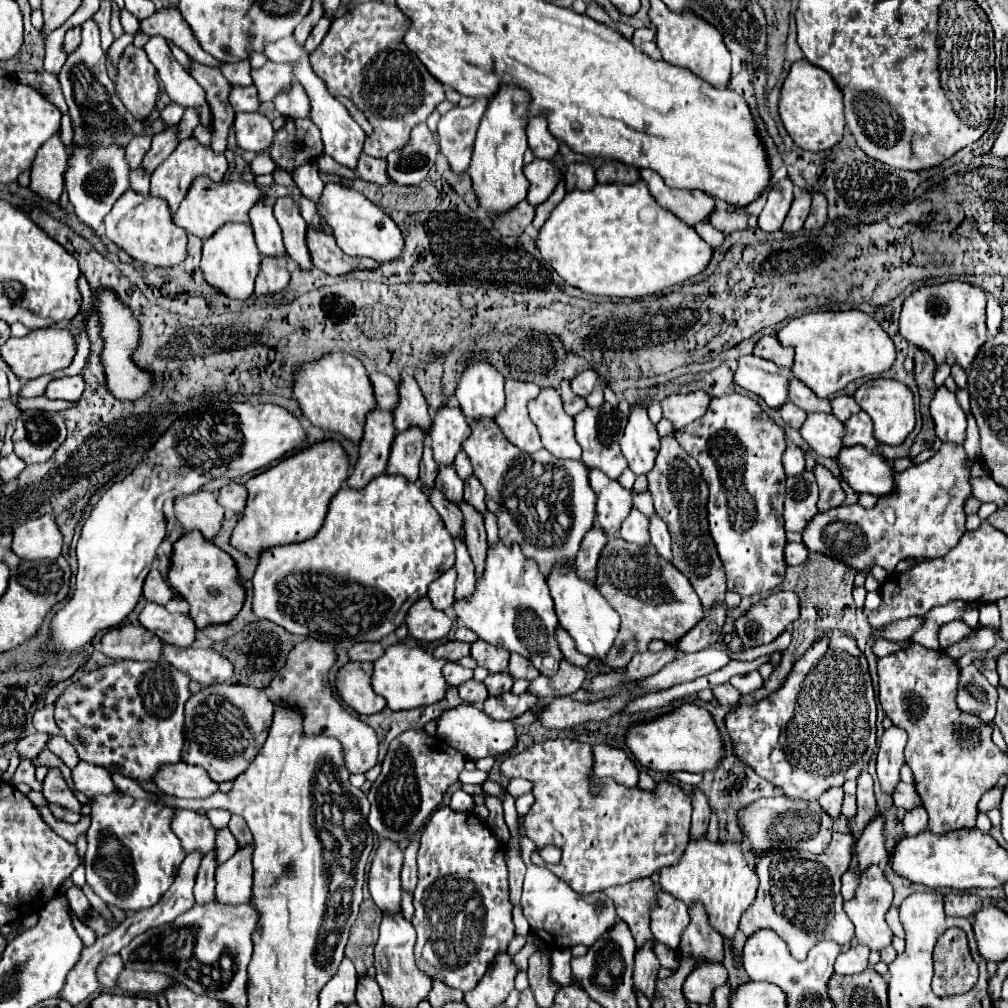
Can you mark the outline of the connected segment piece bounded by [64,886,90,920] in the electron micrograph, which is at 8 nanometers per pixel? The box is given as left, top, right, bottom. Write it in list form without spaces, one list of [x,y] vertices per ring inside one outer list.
[[[72,886],[72,888],[68,888],[64,894],[66,894],[66,898],[68,898],[68,904],[70,904],[70,908],[72,908],[72,910],[78,914],[78,918],[82,920],[82,918],[86,916],[88,908],[90,908],[90,902],[88,902],[88,898],[84,896],[82,888],[78,888],[78,886]]]

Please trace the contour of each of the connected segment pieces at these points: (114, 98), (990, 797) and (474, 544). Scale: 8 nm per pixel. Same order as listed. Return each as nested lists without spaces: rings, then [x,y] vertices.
[[[92,18],[82,24],[82,42],[68,56],[64,68],[58,74],[58,80],[62,84],[62,92],[70,108],[74,134],[78,136],[78,140],[82,140],[82,144],[112,144],[114,142],[114,144],[126,146],[130,138],[144,132],[142,122],[132,120],[132,116],[126,116],[126,108],[122,108],[122,102],[118,100],[118,94],[114,92],[114,82],[110,80],[106,72],[106,56],[104,56],[104,50],[100,48],[98,24]]]
[[[993,788],[985,792],[978,802],[977,808],[980,813],[987,813],[988,811],[998,807],[1002,798],[1002,791],[998,788]]]
[[[460,500],[458,508],[464,514],[464,538],[468,544],[468,552],[476,564],[476,576],[482,576],[482,564],[484,564],[484,554],[486,554],[484,518],[478,514],[478,510],[470,508],[466,500]]]

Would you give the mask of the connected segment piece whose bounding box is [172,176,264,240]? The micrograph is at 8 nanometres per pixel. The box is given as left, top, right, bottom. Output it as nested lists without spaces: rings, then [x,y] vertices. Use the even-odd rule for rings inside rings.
[[[198,176],[192,182],[192,186],[190,186],[186,198],[182,200],[182,204],[178,206],[178,210],[172,214],[172,220],[180,228],[184,228],[188,234],[196,234],[198,238],[204,240],[204,238],[212,236],[226,222],[250,224],[248,210],[262,198],[264,198],[264,194],[254,184],[248,184],[248,182],[214,182],[206,176]]]

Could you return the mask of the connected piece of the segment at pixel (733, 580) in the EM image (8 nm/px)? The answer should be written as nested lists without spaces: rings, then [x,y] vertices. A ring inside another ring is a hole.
[[[728,394],[712,398],[708,412],[694,420],[692,424],[676,430],[676,440],[690,452],[700,468],[702,476],[710,486],[710,504],[708,504],[708,522],[710,534],[716,542],[718,554],[724,562],[728,576],[728,588],[740,596],[764,594],[782,582],[786,564],[784,564],[784,501],[786,496],[782,452],[786,448],[784,430],[754,402],[742,394]]]

